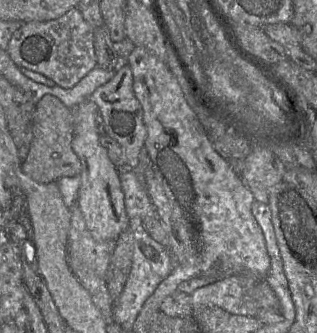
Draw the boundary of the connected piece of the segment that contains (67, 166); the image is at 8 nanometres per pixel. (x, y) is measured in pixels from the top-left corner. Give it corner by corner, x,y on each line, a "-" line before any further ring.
46,94
36,103
33,115
33,139
29,153
22,162
25,174
39,183
57,181
63,177
80,175
81,161
72,147
74,112
54,95

